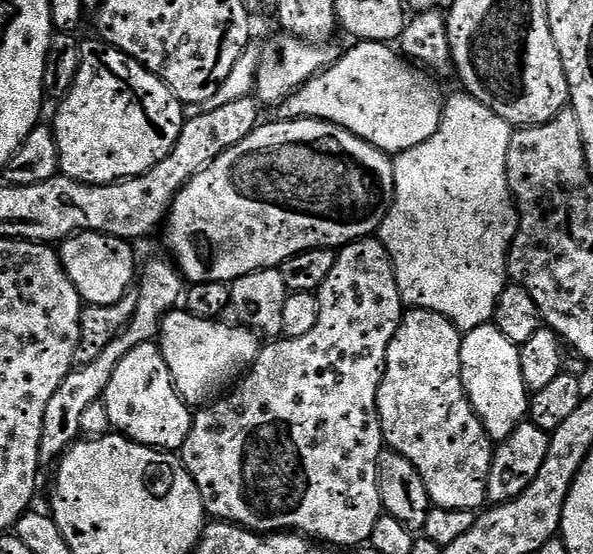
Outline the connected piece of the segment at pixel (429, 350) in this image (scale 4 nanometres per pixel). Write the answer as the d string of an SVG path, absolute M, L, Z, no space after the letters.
M410 309L403 312L396 335L392 343L388 343L386 369L382 372L382 382L378 388L378 418L382 424L383 442L393 452L404 455L404 459L420 471L431 506L478 511L487 504L488 467L492 467L494 451L462 382L462 338L460 330L444 319L444 315L436 315L436 311Z

